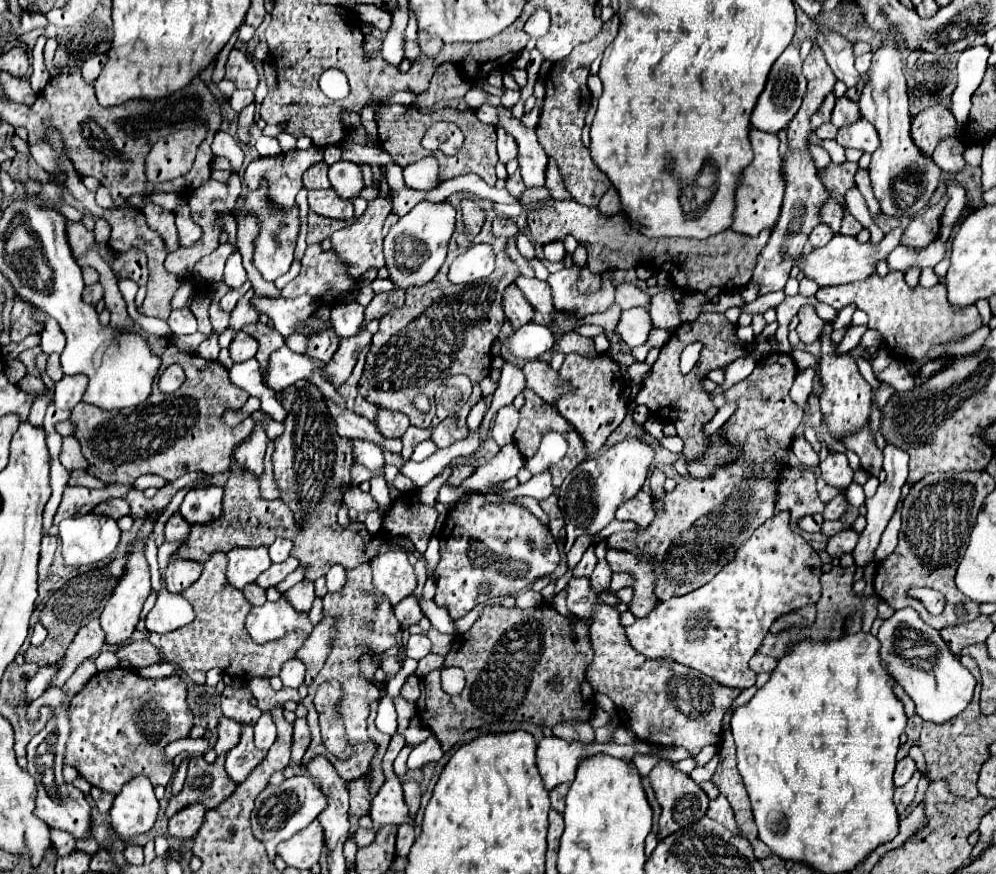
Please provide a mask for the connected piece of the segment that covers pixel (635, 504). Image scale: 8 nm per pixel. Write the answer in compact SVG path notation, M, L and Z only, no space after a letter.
M640 491L634 499L626 501L618 511L616 511L618 521L634 521L638 531L646 529L652 519L654 519L654 509L652 509L652 497L644 491Z

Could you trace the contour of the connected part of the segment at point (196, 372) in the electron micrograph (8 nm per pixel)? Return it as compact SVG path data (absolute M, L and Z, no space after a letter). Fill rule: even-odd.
M150 335L148 343L162 359L162 365L152 384L152 395L142 405L122 411L104 411L88 403L78 403L72 409L72 435L78 439L82 455L90 465L88 473L104 485L110 485L132 483L146 473L156 473L172 483L190 471L202 471L206 475L228 471L232 453L236 445L250 437L254 419L246 417L240 425L230 427L222 421L222 415L230 409L242 409L250 395L230 383L228 371L220 363L202 359L196 353L178 351L168 337ZM174 363L184 369L186 381L178 391L166 395L158 388L158 379L163 370ZM134 411L140 411L142 419L126 419Z

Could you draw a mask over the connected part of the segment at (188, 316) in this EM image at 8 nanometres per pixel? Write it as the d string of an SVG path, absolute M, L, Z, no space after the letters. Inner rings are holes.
M188 307L172 311L170 319L168 319L168 325L170 325L170 329L172 329L174 335L190 335L190 333L198 331L196 317L192 315L192 311Z

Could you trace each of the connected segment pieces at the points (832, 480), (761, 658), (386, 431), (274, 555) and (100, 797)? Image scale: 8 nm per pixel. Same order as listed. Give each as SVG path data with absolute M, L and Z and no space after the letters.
M830 453L828 459L820 463L820 469L822 469L822 479L840 491L846 491L848 485L852 483L854 471L850 469L842 453Z
M756 653L756 655L750 659L750 669L752 669L754 673L762 673L762 671L770 673L770 671L774 671L776 665L778 665L776 659L766 657L766 655L760 655L760 653Z
M378 409L378 417L376 417L376 425L380 429L380 433L388 439L400 439L406 429L410 427L408 417L404 413L396 413L396 411L386 411L386 409Z
M276 539L270 545L270 549L268 549L270 561L272 563L280 563L280 561L284 561L290 555L290 551L292 551L292 541L288 541L288 539Z
M92 787L92 789L90 789L90 797L94 799L94 803L96 803L96 807L98 807L100 813L106 815L106 813L110 811L112 801L114 801L114 795L110 795L110 793L106 793L106 791L98 789L98 787Z

